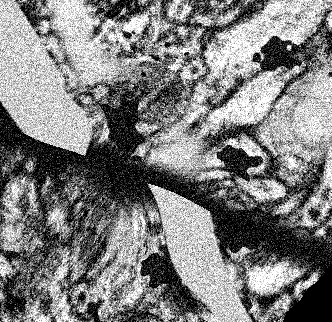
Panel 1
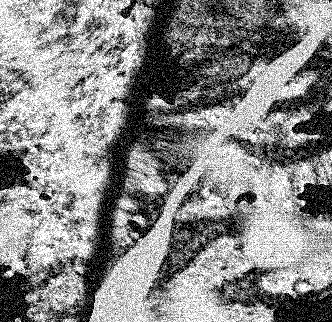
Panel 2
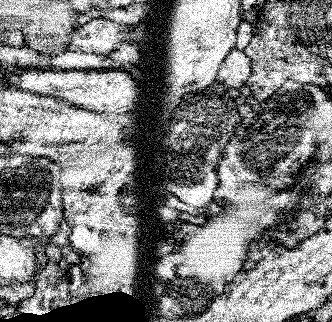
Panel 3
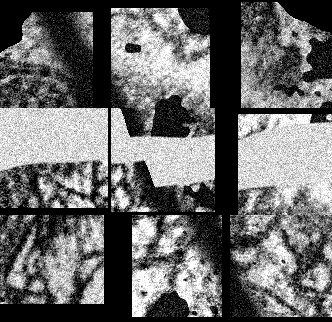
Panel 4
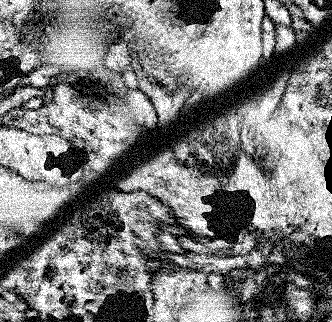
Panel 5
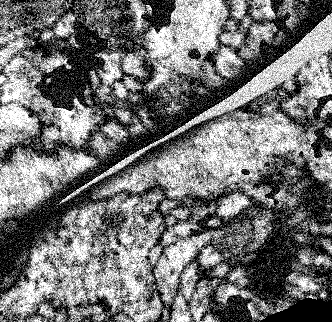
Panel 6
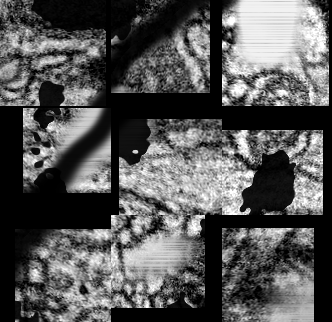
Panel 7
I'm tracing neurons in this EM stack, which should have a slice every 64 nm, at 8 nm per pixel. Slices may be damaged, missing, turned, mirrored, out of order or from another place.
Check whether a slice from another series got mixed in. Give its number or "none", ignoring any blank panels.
2

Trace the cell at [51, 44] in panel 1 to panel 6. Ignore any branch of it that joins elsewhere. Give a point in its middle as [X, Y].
[178, 256]

